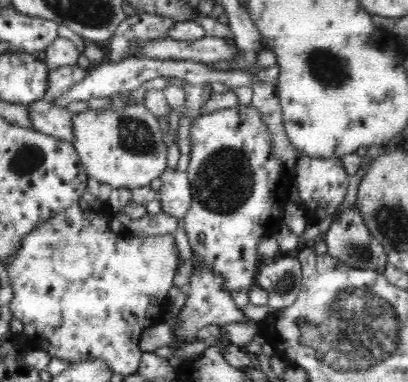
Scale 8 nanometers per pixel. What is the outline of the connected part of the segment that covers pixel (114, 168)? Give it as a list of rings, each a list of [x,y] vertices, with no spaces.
[[[134,103],[118,110],[102,109],[72,115],[72,144],[90,177],[113,188],[150,185],[166,170],[168,147],[165,126],[143,104]]]

